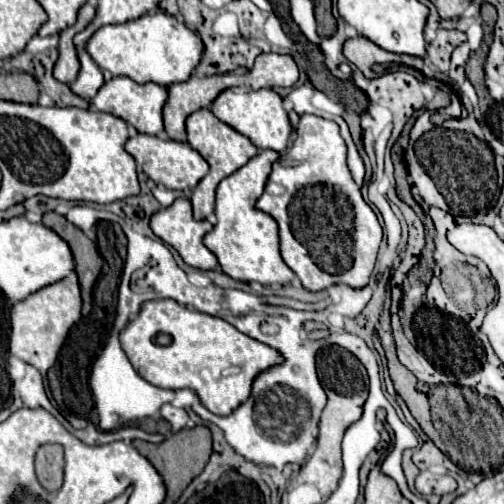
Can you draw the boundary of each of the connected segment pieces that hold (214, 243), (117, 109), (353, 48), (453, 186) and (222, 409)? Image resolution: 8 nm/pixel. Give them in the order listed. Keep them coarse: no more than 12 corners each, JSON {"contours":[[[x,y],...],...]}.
{"contours":[[[262,150],[216,188],[204,246],[234,280],[288,284],[278,224],[256,210]],[[130,78],[104,82],[92,98],[138,132],[162,132],[168,92]],[[364,36],[346,40],[342,52],[362,72],[374,64],[412,66],[436,76],[422,58],[376,46]],[[424,111],[404,152],[454,216],[486,214],[502,178],[472,114],[434,128]],[[176,300],[120,342],[144,380],[230,414],[276,348]]]}

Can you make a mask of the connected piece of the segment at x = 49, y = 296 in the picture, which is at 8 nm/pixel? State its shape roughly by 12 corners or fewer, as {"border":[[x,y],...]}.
{"border":[[74,270],[12,306],[10,352],[42,374],[82,317]]}

